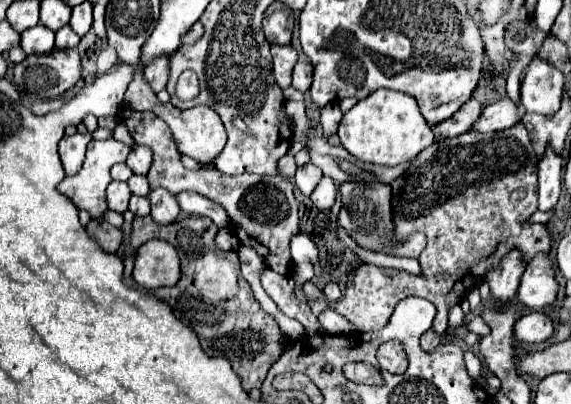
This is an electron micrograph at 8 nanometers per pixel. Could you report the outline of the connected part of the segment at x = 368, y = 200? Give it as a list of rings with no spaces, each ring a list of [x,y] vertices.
[[[354,183],[340,185],[340,191],[342,191],[342,209],[338,215],[340,225],[352,237],[352,241],[356,241],[364,249],[416,259],[422,253],[422,249],[426,247],[426,237],[422,237],[422,233],[412,233],[412,235],[408,235],[404,245],[394,243],[394,221],[392,221],[392,209],[390,209],[392,189],[390,189],[390,185],[376,185],[376,195],[364,197],[364,191],[368,187],[372,187],[372,185],[354,185]]]

